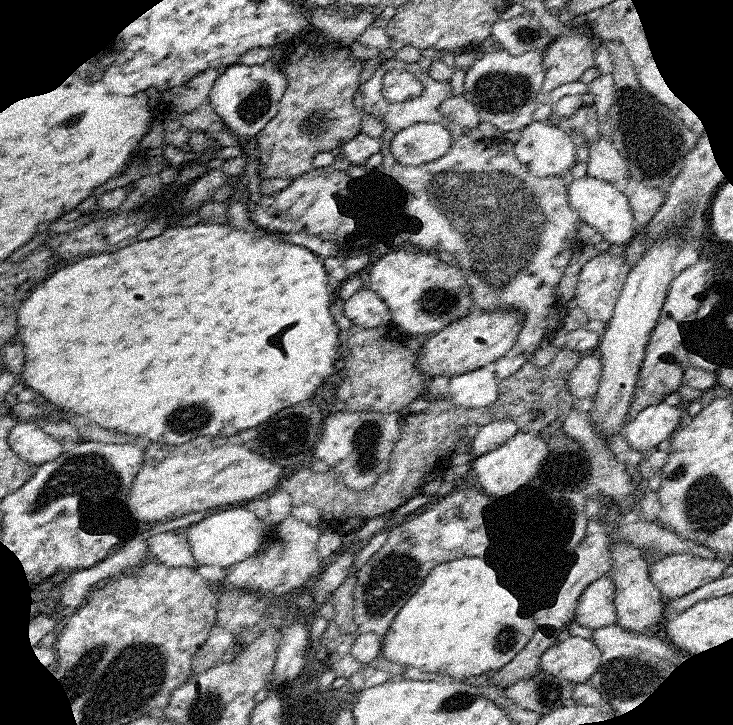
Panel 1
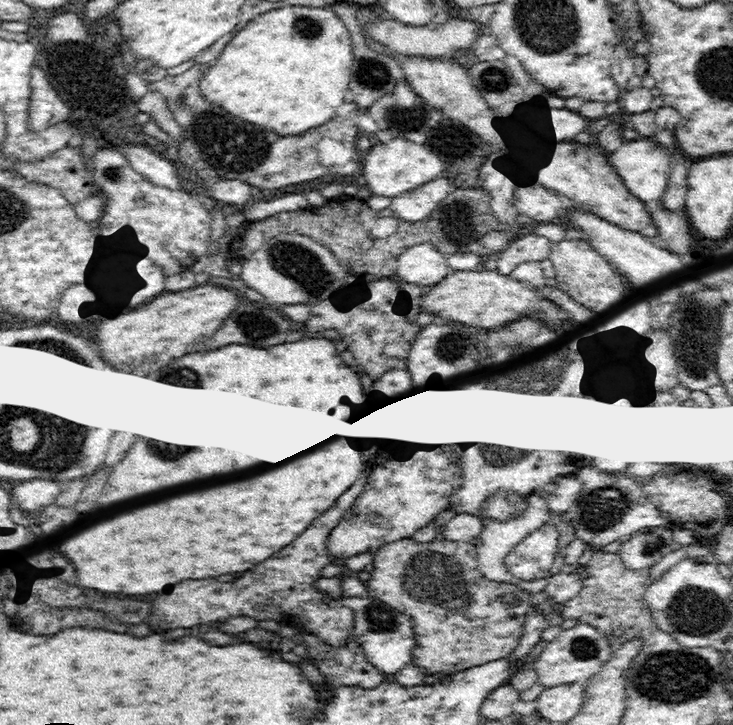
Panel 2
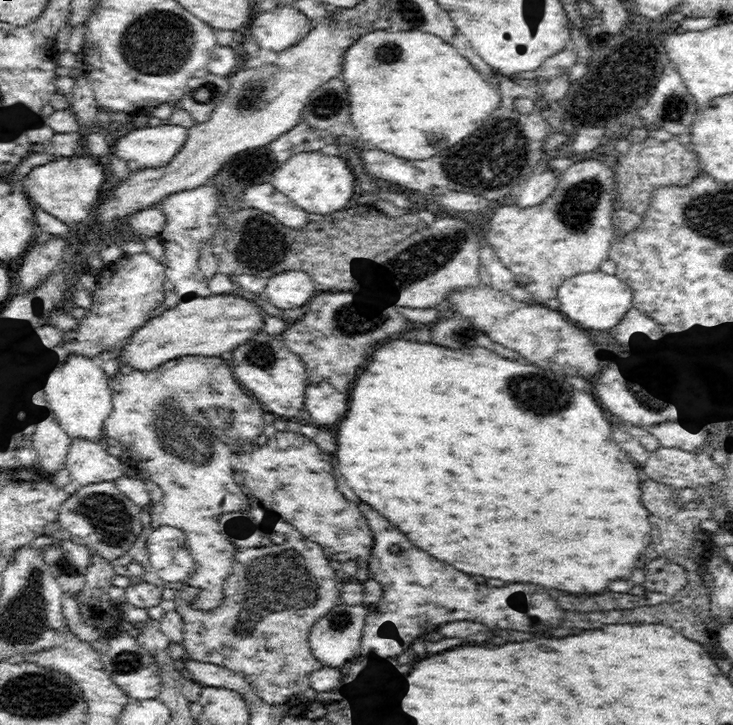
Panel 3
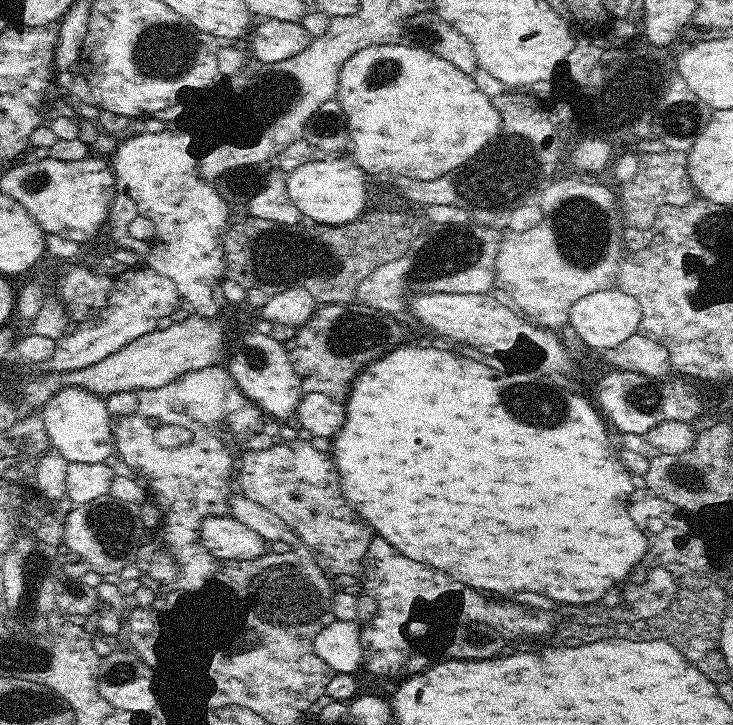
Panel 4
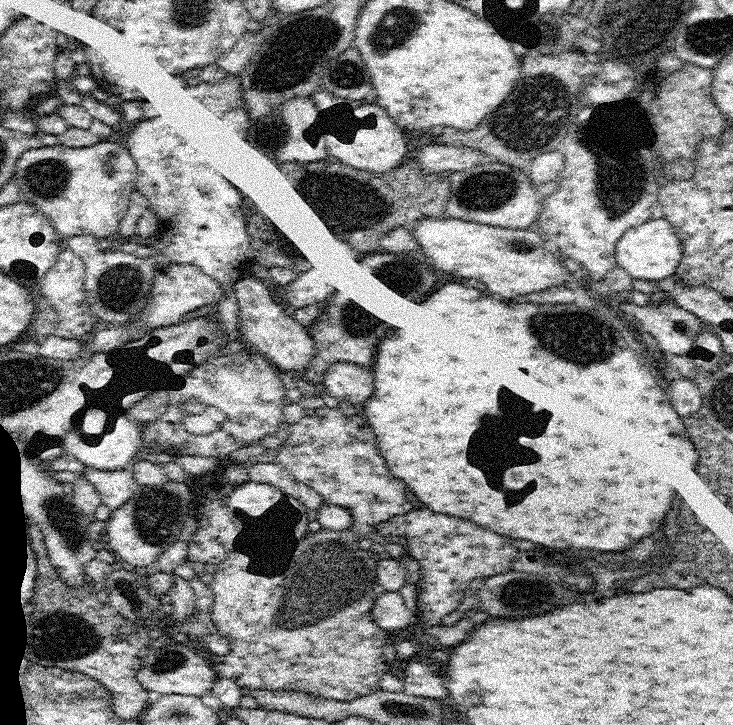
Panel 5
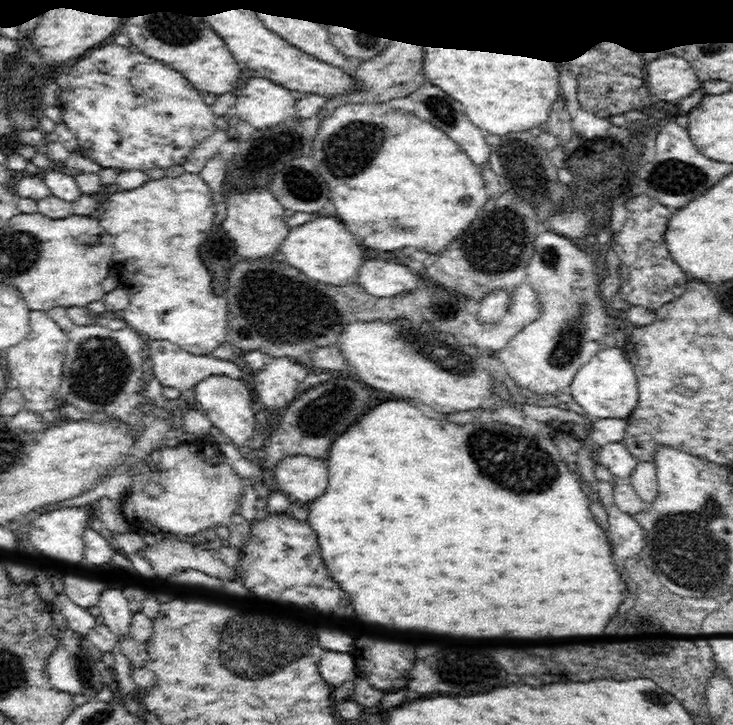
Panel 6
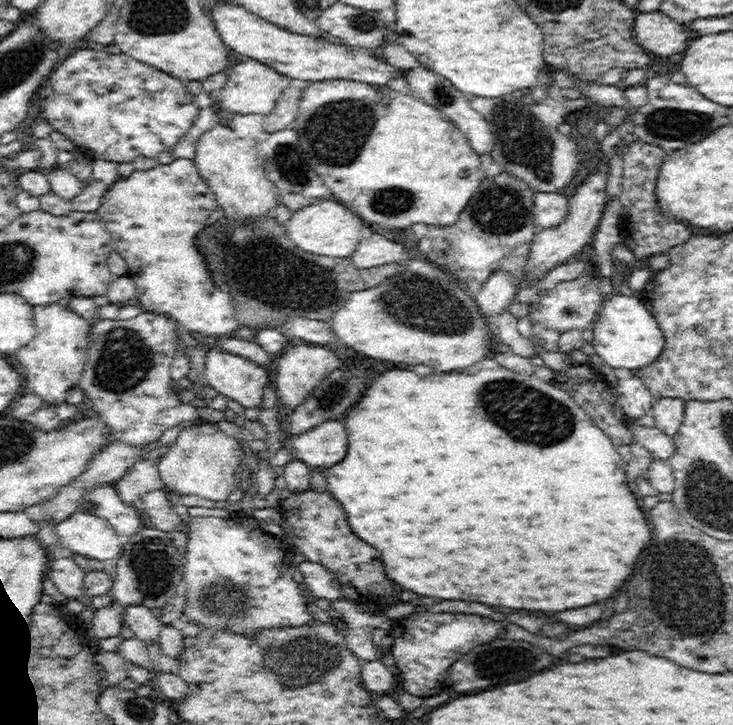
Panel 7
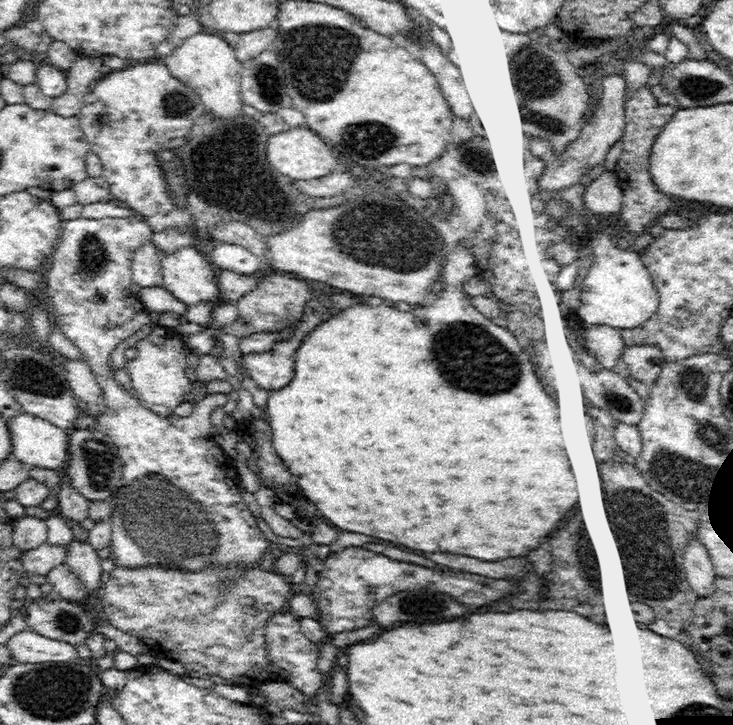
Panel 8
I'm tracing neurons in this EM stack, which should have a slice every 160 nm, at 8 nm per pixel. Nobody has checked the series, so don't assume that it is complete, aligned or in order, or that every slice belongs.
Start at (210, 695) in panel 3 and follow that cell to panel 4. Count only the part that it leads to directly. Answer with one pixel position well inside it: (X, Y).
(237, 724)

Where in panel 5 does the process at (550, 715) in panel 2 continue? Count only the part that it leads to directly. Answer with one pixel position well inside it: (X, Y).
(179, 724)

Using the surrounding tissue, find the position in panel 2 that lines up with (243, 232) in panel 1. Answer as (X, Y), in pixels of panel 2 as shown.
(309, 528)

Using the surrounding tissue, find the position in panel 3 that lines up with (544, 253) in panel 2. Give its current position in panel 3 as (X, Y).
(169, 269)

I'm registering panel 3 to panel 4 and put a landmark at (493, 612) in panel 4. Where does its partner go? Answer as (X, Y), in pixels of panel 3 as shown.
(494, 599)

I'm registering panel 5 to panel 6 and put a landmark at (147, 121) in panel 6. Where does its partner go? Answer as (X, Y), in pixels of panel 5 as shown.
(178, 23)

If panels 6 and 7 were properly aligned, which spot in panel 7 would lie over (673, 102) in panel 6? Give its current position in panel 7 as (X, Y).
(661, 51)

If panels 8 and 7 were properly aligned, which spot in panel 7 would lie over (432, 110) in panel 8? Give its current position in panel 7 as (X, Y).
(457, 168)

